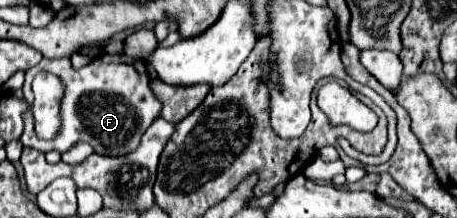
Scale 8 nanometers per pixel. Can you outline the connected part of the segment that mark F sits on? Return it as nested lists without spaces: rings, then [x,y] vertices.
[[[102,53],[80,71],[72,69],[70,59],[42,59],[36,67],[26,71],[26,81],[22,87],[26,101],[34,99],[32,79],[40,71],[52,71],[64,83],[64,99],[60,103],[60,135],[56,135],[56,139],[36,139],[34,127],[26,125],[20,137],[24,145],[40,149],[44,153],[50,149],[58,149],[60,153],[64,153],[74,143],[86,141],[100,155],[126,155],[138,147],[142,133],[148,129],[148,123],[158,117],[162,107],[150,91],[146,65],[142,61],[130,59],[124,53]]]

